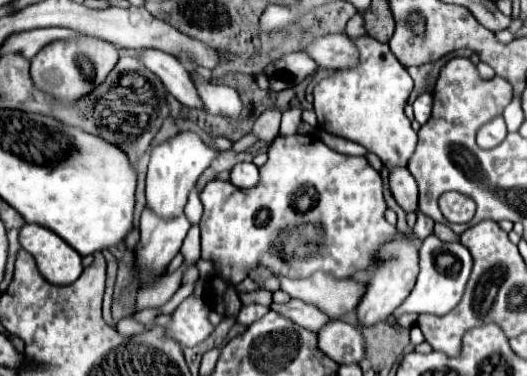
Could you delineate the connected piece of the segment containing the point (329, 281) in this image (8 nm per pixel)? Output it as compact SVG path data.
M322 271L298 281L280 277L280 283L290 297L316 305L330 319L338 319L356 309L368 287L366 283L358 283L354 279L336 279L334 275Z

